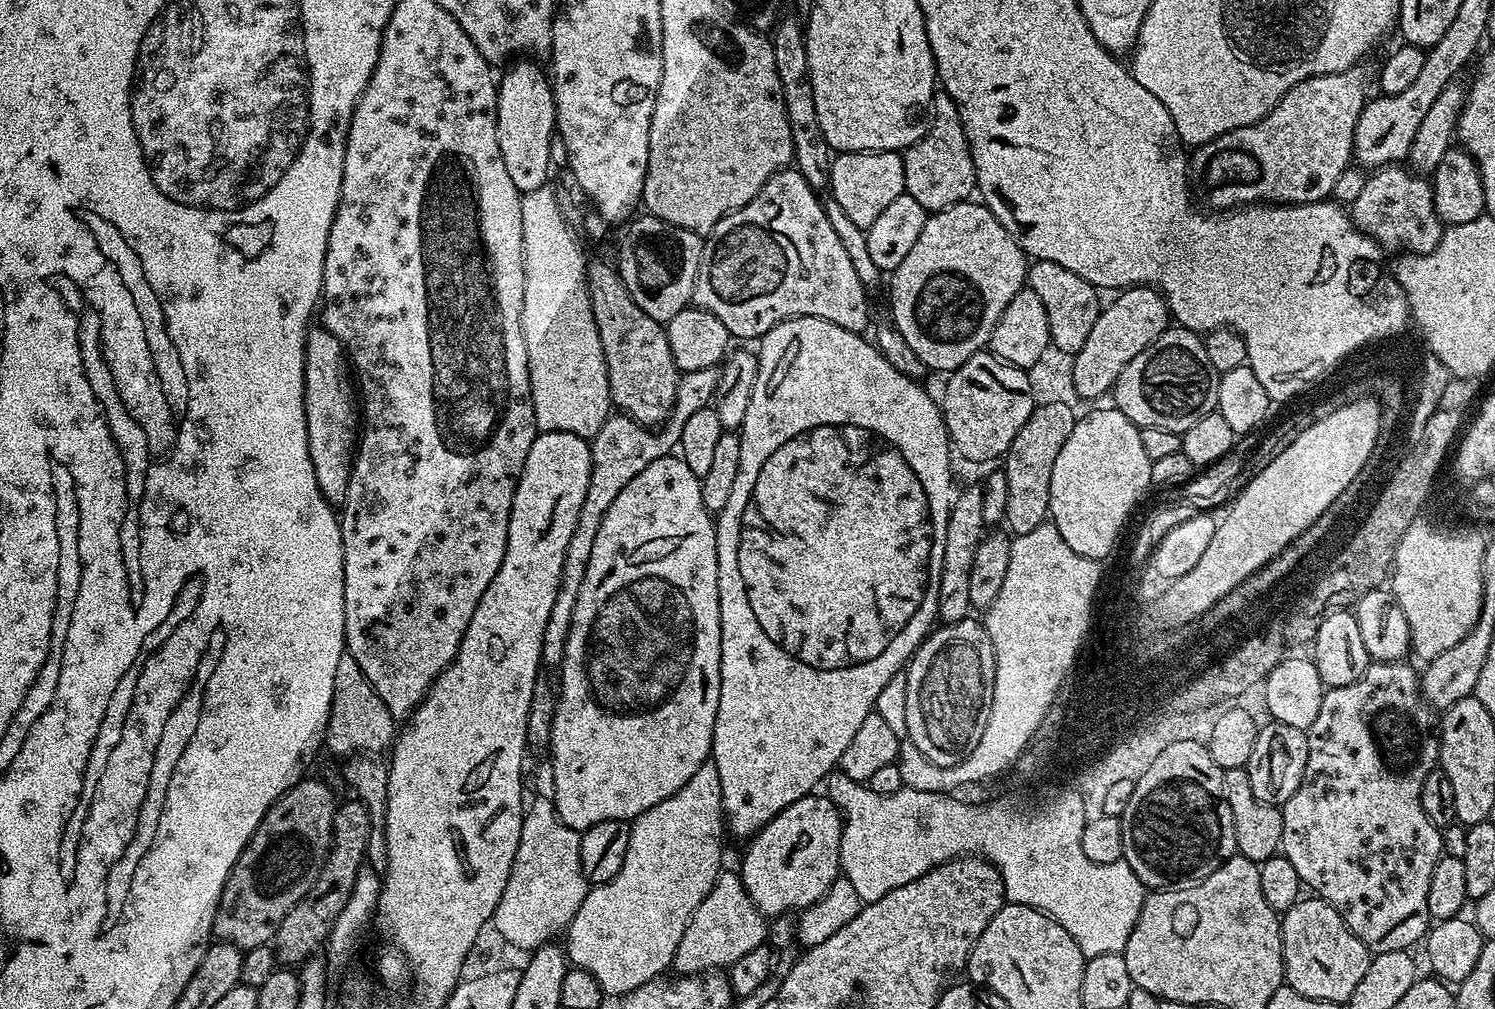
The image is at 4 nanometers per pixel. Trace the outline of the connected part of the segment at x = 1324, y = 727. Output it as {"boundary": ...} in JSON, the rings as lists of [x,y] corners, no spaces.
{"boundary":[[[1372,662],[1367,672],[1358,682],[1350,686],[1327,689],[1322,698],[1322,707],[1318,709],[1318,718],[1306,730],[1308,738],[1308,757],[1306,774],[1298,790],[1282,806],[1286,819],[1282,822],[1282,842],[1280,852],[1298,870],[1298,878],[1305,889],[1313,888],[1315,895],[1326,901],[1346,922],[1346,926],[1358,937],[1369,953],[1389,952],[1390,950],[1408,950],[1425,939],[1430,927],[1428,914],[1428,895],[1430,894],[1430,874],[1442,855],[1442,832],[1426,818],[1422,810],[1422,782],[1437,767],[1440,758],[1440,741],[1434,731],[1438,716],[1431,704],[1420,692],[1420,677],[1417,669],[1412,669],[1408,662]]]}

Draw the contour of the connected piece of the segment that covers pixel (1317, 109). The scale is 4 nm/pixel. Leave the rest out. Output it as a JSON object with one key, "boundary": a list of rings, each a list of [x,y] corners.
{"boundary":[[[1357,66],[1306,78],[1258,122],[1199,145],[1191,153],[1190,168],[1193,173],[1212,172],[1215,207],[1232,210],[1261,202],[1309,204],[1329,199],[1334,182],[1354,160],[1354,130],[1366,103],[1364,87],[1368,84],[1362,69]]]}

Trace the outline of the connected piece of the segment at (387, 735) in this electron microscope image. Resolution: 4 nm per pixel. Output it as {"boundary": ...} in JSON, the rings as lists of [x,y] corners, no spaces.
{"boundary":[[[347,652],[344,653],[334,676],[334,698],[325,736],[327,751],[340,755],[340,758],[355,754],[382,754],[380,752],[385,753],[392,746],[395,733],[396,721],[386,709],[385,702],[369,685],[358,662]]]}

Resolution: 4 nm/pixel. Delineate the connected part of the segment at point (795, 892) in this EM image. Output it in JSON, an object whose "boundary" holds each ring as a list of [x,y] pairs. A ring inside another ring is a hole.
{"boundary":[[[809,794],[786,806],[766,827],[747,841],[748,849],[740,860],[738,873],[746,894],[765,918],[796,914],[822,898],[831,884],[841,875],[840,846],[842,843],[842,813],[835,802],[824,794]]]}

